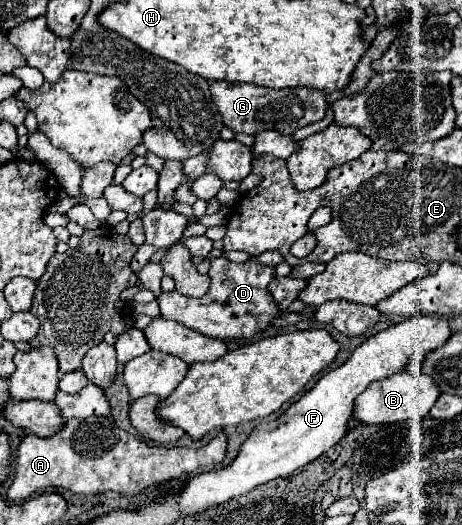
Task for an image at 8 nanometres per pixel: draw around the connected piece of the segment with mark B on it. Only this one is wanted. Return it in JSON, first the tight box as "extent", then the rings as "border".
{"extent":[354,370,440,424],"border":[[[404,370],[392,374],[390,378],[382,378],[372,382],[356,400],[354,400],[354,420],[360,424],[390,424],[390,422],[404,422],[404,420],[418,420],[426,418],[430,408],[434,406],[436,398],[440,396],[438,384],[424,374],[408,374]]]}

